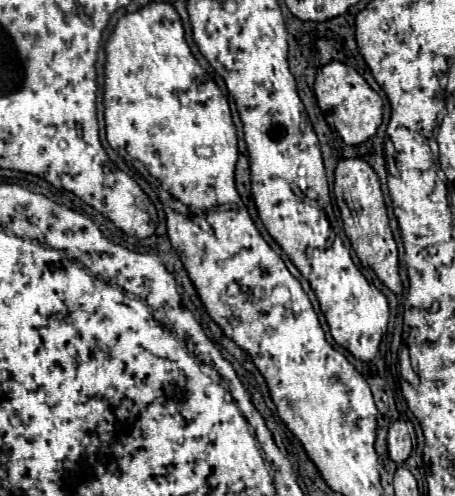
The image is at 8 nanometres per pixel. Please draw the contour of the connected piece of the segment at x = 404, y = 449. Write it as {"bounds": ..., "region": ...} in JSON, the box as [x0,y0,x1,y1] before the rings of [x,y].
{"bounds":[386,420,412,464],"region":[[[396,420],[386,436],[386,446],[388,446],[388,454],[396,464],[402,464],[410,452],[412,452],[412,440],[406,428],[404,420]]]}

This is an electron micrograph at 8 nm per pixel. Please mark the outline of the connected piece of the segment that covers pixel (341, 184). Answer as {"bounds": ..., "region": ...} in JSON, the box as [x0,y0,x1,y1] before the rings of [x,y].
{"bounds":[334,158,402,296],"region":[[[348,158],[340,160],[334,172],[334,196],[344,220],[352,214],[354,226],[350,228],[348,238],[352,240],[352,248],[356,250],[360,262],[364,266],[370,266],[376,276],[382,280],[386,288],[390,288],[396,296],[402,292],[402,282],[398,276],[398,250],[392,236],[392,230],[388,226],[388,214],[380,190],[380,180],[376,172],[370,168],[368,162],[360,158]]]}

